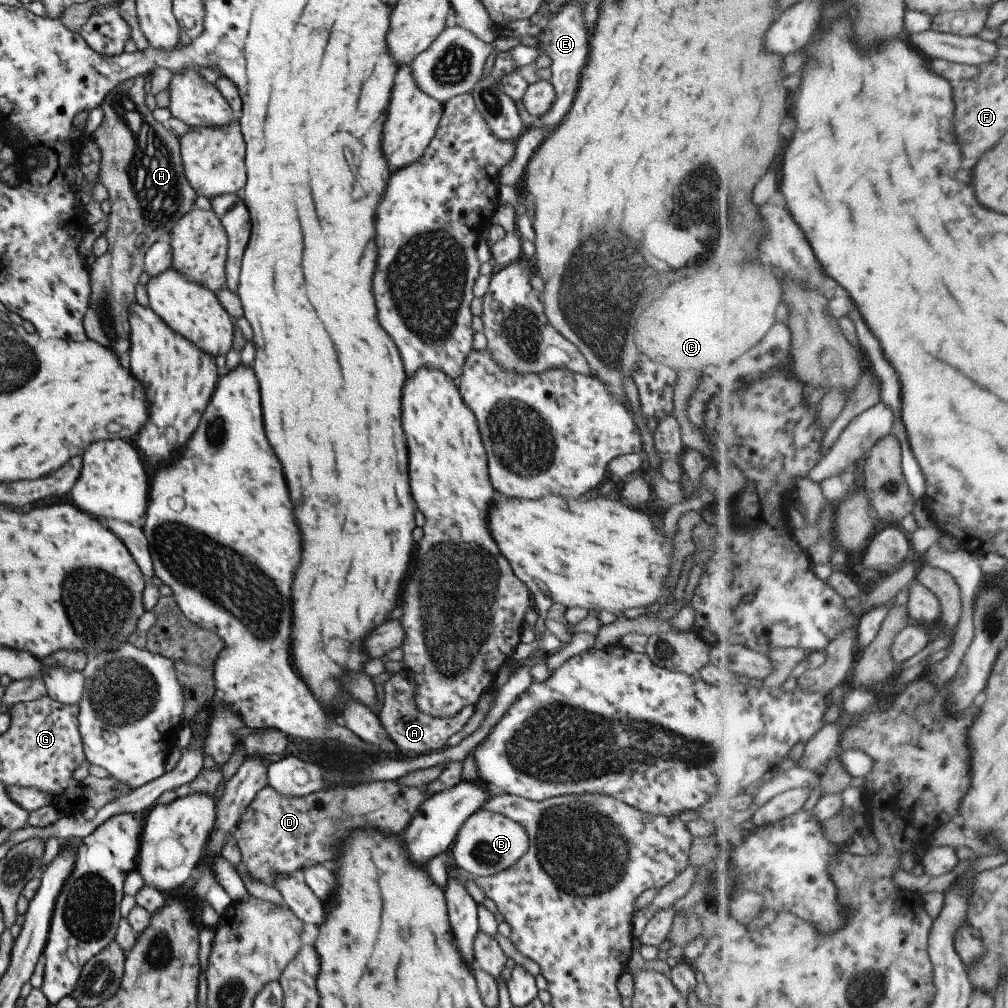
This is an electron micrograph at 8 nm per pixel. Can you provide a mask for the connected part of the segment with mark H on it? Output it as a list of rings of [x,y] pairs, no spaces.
[[[138,75],[125,80],[103,98],[100,105],[103,120],[91,135],[91,140],[100,153],[100,172],[96,182],[107,191],[111,210],[106,218],[107,229],[103,235],[107,251],[102,256],[95,257],[87,267],[91,304],[85,312],[82,328],[86,339],[106,347],[121,366],[127,366],[129,361],[128,310],[134,302],[134,289],[142,272],[145,252],[156,242],[156,238],[168,234],[172,224],[195,207],[194,200],[197,197],[182,172],[179,138],[166,124],[157,123],[144,104],[143,85],[146,79],[146,76]]]

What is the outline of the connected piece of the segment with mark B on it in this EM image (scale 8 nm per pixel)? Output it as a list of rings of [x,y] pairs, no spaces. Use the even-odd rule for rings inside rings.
[[[478,809],[465,820],[458,834],[455,834],[449,849],[450,862],[462,874],[471,874],[477,881],[483,882],[485,878],[505,871],[518,862],[527,853],[529,844],[528,835],[519,824],[505,816]]]

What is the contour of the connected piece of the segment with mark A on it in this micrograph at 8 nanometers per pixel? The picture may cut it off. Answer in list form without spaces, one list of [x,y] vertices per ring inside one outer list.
[[[409,672],[395,674],[383,684],[383,706],[379,712],[379,724],[389,736],[389,741],[397,748],[397,754],[402,756],[417,756],[434,751],[439,751],[446,747],[448,739],[461,728],[468,718],[473,715],[475,706],[464,707],[458,714],[447,717],[438,715],[430,716],[427,713],[421,713],[414,706],[414,684],[412,675]]]

